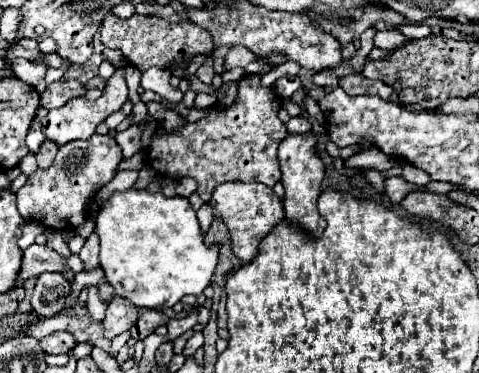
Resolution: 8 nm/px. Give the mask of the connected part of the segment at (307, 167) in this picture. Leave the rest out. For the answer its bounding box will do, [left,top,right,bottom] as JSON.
[278,132,326,236]

